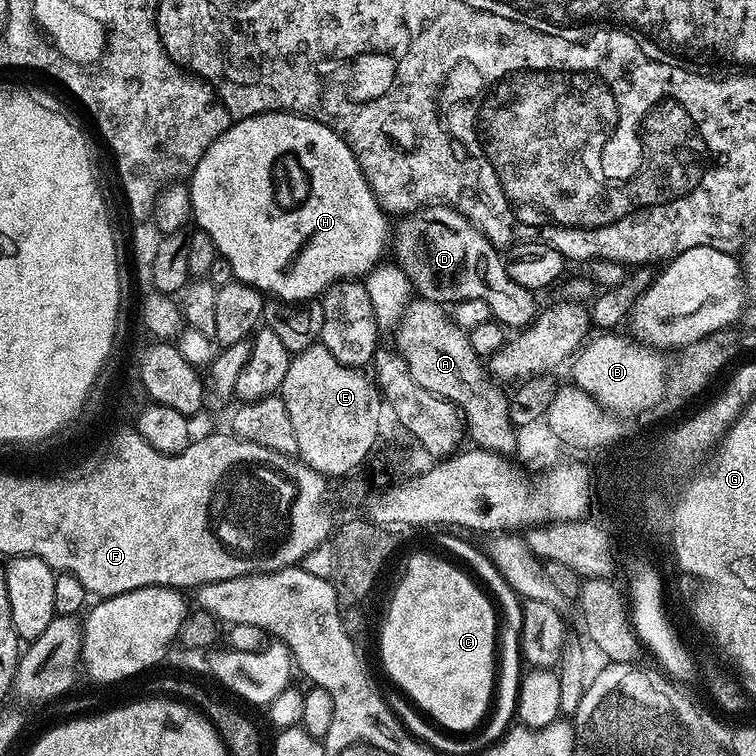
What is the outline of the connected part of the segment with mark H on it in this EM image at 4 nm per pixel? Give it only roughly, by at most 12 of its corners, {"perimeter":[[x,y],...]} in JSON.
{"perimeter":[[237,119],[187,189],[233,277],[312,302],[383,261],[354,149]]}

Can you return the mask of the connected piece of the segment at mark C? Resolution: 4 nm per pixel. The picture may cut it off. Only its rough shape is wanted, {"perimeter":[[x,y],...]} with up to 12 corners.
{"perimeter":[[451,559],[403,561],[378,660],[439,727],[489,715],[498,612]]}

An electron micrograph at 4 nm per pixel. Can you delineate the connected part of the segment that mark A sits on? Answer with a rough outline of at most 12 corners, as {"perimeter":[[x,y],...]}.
{"perimeter":[[416,298],[394,347],[414,382],[460,409],[477,449],[517,429],[469,333]]}

